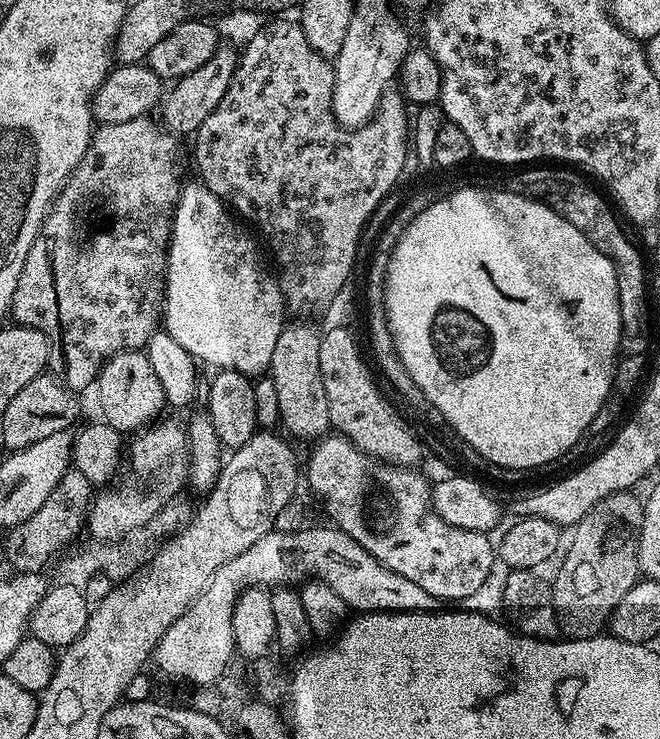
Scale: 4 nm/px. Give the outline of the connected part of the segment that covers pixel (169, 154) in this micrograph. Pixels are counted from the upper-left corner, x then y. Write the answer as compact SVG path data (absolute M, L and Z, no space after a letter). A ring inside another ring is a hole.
M139 116L138 118L130 118L130 122L100 124L93 131L92 142L88 145L86 154L78 162L72 175L68 177L63 190L56 196L55 205L49 211L48 217L44 219L44 224L36 236L34 246L30 246L30 254L26 254L22 274L18 278L18 286L14 290L10 309L11 319L16 319L13 321L25 328L36 328L48 337L48 368L53 373L59 374L63 383L73 390L91 389L105 362L111 359L116 352L143 349L162 324L166 299L168 242L172 239L172 215L176 212L182 179L180 180L180 168L176 165L177 137L161 127L155 119L153 120L148 116Z

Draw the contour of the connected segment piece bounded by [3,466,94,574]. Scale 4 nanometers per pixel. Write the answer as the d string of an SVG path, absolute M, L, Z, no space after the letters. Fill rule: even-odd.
M69 467L68 472L62 474L58 486L54 486L54 490L46 494L46 502L42 502L42 507L34 510L34 514L25 524L19 524L17 528L7 533L8 538L3 541L7 563L11 566L13 564L16 567L15 571L20 574L43 573L45 571L43 568L47 569L54 558L59 557L68 548L67 544L80 531L82 533L85 531L93 495L93 484L87 481L85 475L78 469Z

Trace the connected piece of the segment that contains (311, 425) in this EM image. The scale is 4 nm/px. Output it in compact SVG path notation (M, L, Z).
M306 324L287 325L274 346L268 367L278 391L281 425L292 435L309 442L323 437L331 427L324 377L318 363L320 337L319 331Z

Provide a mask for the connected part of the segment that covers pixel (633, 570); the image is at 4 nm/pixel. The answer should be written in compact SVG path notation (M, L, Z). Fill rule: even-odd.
M635 491L615 492L598 506L594 506L571 529L572 541L567 541L564 561L552 580L552 601L550 607L556 613L556 621L561 633L569 640L585 640L591 636L601 635L605 631L610 614L626 592L641 579L640 563L636 560L636 541L640 535L644 506L641 497L636 497Z

